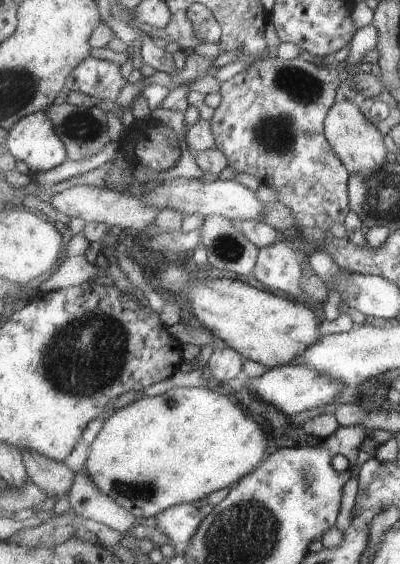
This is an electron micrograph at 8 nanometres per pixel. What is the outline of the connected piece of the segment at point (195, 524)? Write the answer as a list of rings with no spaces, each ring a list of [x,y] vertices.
[[[182,504],[156,517],[156,528],[173,544],[186,542],[188,545],[198,533],[204,518],[194,504]]]

